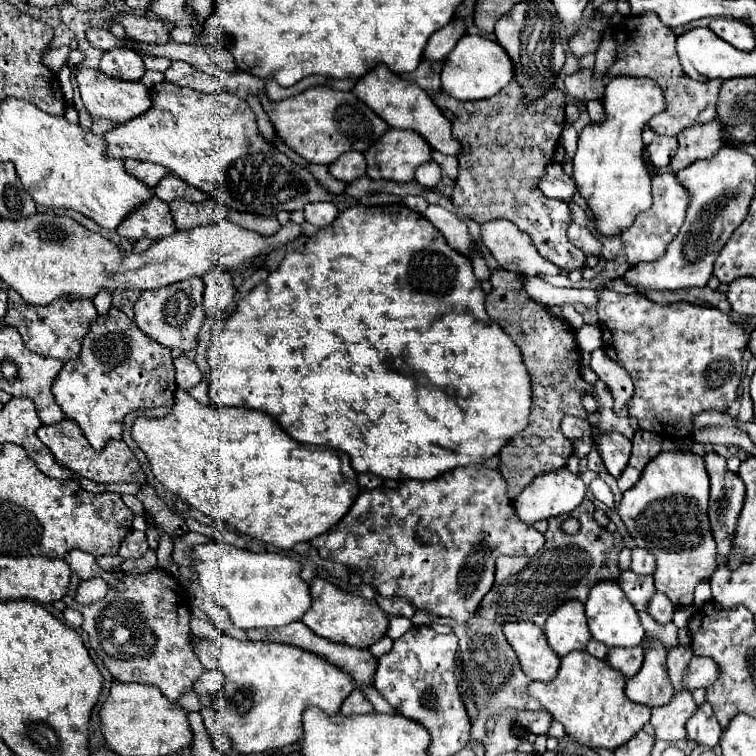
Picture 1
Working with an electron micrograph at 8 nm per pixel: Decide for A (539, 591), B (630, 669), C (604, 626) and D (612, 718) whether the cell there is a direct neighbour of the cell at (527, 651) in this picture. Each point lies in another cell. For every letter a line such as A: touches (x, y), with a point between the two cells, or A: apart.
A: touches (523, 621)
B: apart
C: apart
D: touches (553, 678)

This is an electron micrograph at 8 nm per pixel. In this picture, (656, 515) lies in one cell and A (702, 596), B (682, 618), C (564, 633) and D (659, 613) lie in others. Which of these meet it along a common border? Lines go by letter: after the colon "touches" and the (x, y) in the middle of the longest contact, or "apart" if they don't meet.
A: touches (694, 590)
B: touches (684, 606)
C: apart
D: touches (667, 597)

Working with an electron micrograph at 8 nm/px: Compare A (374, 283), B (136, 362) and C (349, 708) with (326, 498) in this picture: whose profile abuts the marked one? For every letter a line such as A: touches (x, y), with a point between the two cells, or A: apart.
A: touches (289, 434)
B: touches (173, 397)
C: apart

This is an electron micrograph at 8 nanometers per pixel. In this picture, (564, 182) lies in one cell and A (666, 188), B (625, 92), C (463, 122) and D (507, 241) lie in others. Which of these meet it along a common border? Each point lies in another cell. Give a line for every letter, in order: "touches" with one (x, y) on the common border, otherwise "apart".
A: apart
B: touches (575, 184)
C: touches (542, 190)
D: apart

